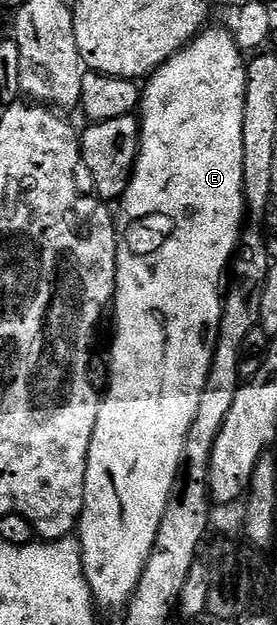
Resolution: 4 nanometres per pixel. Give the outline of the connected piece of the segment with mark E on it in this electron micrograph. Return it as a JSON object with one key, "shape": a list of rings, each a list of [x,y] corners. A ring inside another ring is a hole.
{"shape":[[[209,26],[200,32],[191,43],[187,43],[183,49],[176,52],[174,57],[170,57],[161,65],[158,70],[153,71],[147,76],[146,82],[142,87],[142,102],[138,108],[138,118],[140,121],[140,155],[136,159],[136,166],[132,169],[132,180],[126,189],[122,202],[119,204],[120,211],[124,216],[118,219],[118,238],[116,240],[116,294],[114,296],[114,311],[116,307],[116,340],[112,343],[112,384],[108,387],[108,396],[103,396],[98,421],[94,425],[94,437],[90,441],[90,453],[88,454],[88,464],[86,465],[86,485],[84,486],[84,512],[80,514],[78,524],[78,542],[82,561],[84,562],[84,576],[92,590],[92,598],[101,608],[120,607],[123,608],[132,594],[136,591],[138,581],[142,577],[142,569],[150,557],[150,549],[154,549],[154,537],[158,537],[158,525],[162,525],[162,513],[166,513],[166,505],[170,501],[170,493],[174,489],[176,474],[180,468],[180,462],[184,460],[184,446],[186,445],[186,433],[190,433],[190,425],[194,425],[194,413],[198,413],[198,397],[202,397],[202,389],[206,385],[208,370],[212,364],[212,348],[216,345],[216,334],[220,332],[220,313],[222,310],[222,291],[220,287],[220,274],[229,270],[233,262],[236,248],[240,242],[242,228],[246,223],[246,208],[244,205],[244,190],[242,189],[242,113],[244,112],[244,98],[246,97],[246,66],[245,56],[239,45],[236,44],[235,37],[231,30],[223,31],[220,27]]]}

